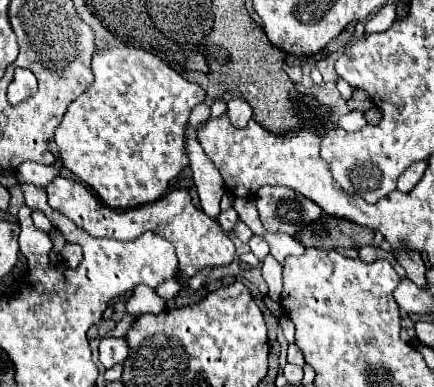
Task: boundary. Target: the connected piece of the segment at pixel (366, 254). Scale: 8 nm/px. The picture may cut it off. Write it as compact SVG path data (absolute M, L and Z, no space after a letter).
M363 246L363 248L357 248L357 252L359 252L359 258L361 258L363 262L373 262L375 258L385 258L385 260L389 260L389 262L399 270L399 276L401 276L401 278L405 276L405 270L399 266L399 262L395 260L393 252L385 252L385 250L377 248L377 246Z

